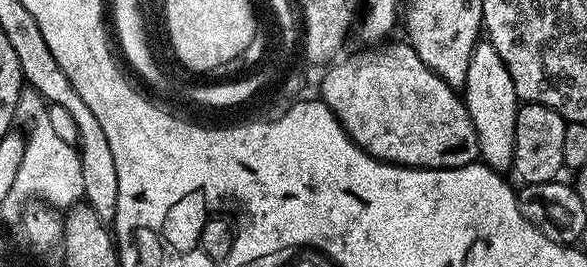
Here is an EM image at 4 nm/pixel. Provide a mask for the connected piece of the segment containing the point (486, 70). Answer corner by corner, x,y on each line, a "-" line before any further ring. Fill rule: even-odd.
481,41
473,49
461,98
467,104
471,124
477,133
479,159
497,172
506,172
513,161
513,129
517,129
521,100
513,85
513,77
509,77
509,69
505,69
505,61
501,61
491,43

